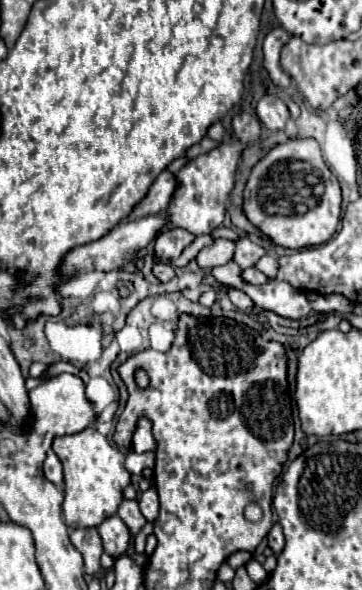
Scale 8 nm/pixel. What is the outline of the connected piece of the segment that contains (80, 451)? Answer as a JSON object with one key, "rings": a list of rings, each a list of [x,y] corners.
{"rings":[[[87,427],[75,435],[53,439],[53,451],[63,463],[65,501],[63,519],[69,529],[97,527],[103,519],[117,513],[123,501],[123,489],[131,483],[131,475],[123,465],[123,455],[95,427]]]}

